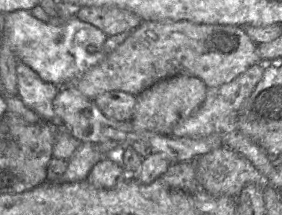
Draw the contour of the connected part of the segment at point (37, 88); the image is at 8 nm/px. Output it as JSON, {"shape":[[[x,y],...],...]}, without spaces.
{"shape":[[[18,61],[16,72],[17,95],[23,103],[35,111],[42,120],[65,130],[53,107],[53,100],[60,87],[43,81],[33,69],[23,62]]]}

